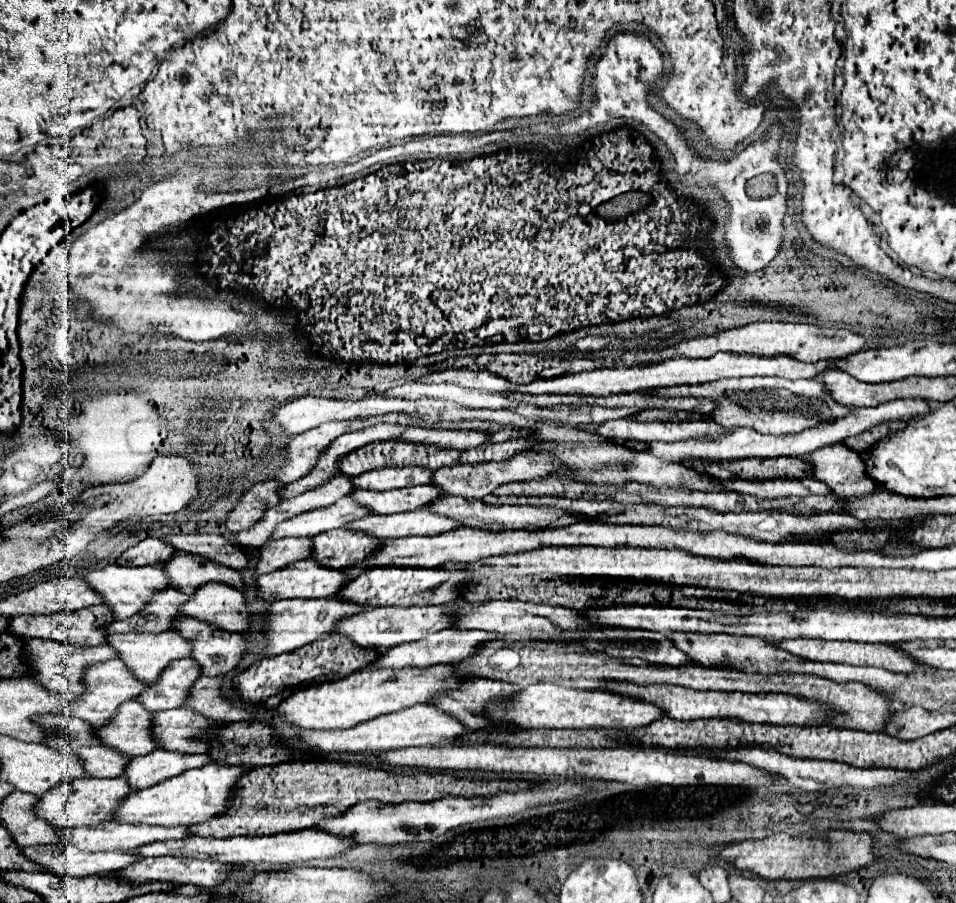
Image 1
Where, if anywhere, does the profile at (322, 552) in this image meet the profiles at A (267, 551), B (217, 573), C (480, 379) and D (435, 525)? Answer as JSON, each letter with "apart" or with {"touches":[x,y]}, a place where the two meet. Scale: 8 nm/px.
{"A":{"touches":[312,547]},"B":"apart","C":"apart","D":{"touches":[364,532]}}

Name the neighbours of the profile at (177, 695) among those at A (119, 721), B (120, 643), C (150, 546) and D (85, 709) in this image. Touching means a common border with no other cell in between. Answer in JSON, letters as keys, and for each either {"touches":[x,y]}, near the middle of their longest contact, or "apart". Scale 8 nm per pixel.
{"A":{"touches":[143,706]},"B":{"touches":[165,667]},"C":"apart","D":{"touches":[141,693]}}

